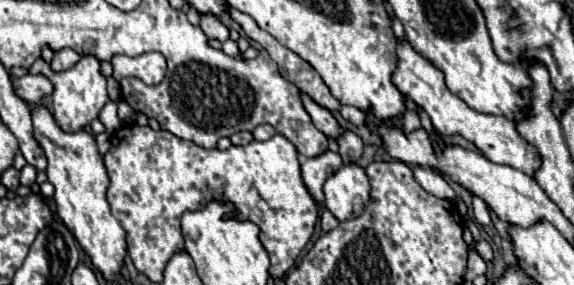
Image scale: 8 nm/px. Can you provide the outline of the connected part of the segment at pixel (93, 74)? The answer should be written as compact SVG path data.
M42 57L37 59L35 63L28 69L29 74L36 75L41 73L48 77L54 83L54 95L52 95L52 115L56 119L56 123L68 131L82 131L84 127L90 125L90 121L94 121L102 107L108 101L108 91L106 91L106 79L100 73L100 61L96 57L82 57L72 69L66 69L62 73L54 73Z

